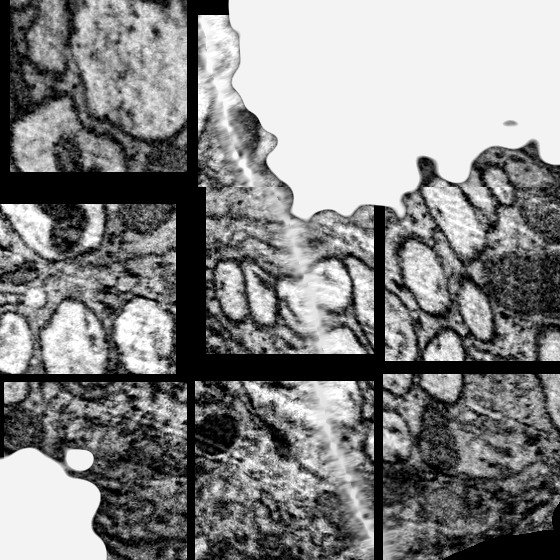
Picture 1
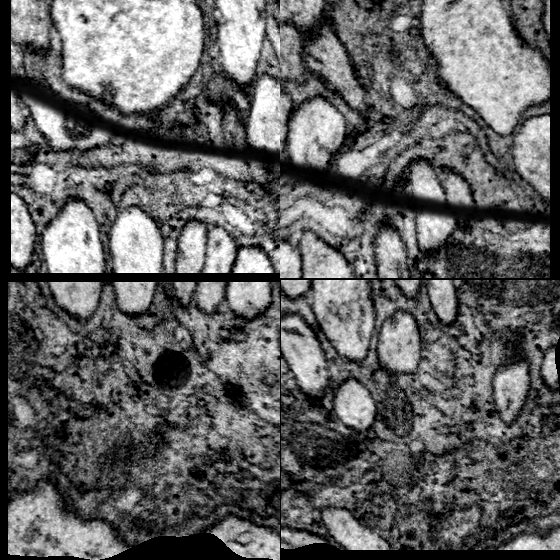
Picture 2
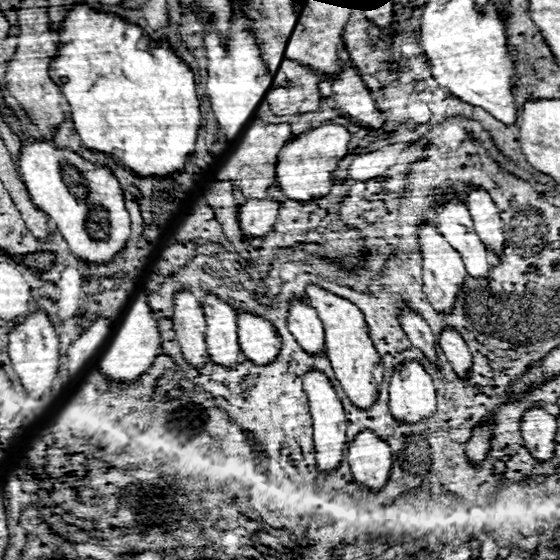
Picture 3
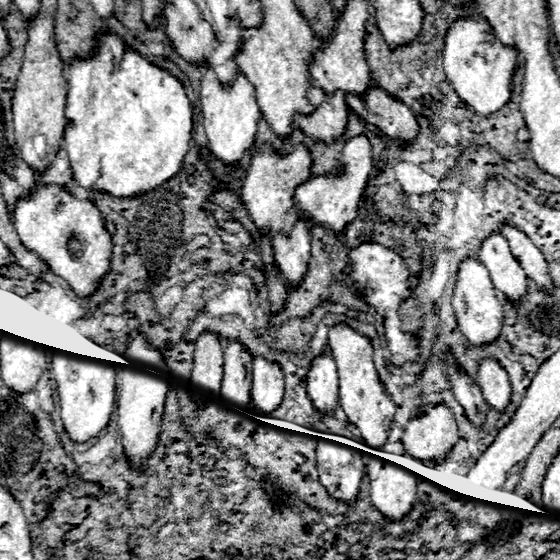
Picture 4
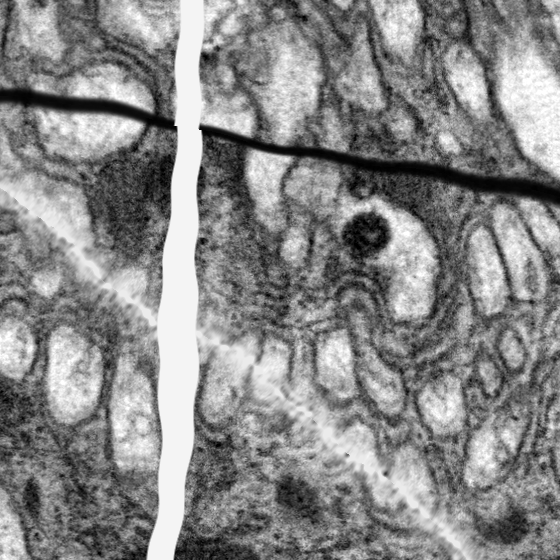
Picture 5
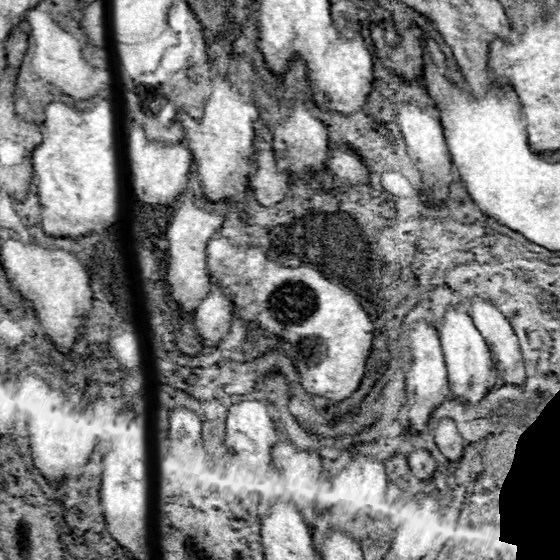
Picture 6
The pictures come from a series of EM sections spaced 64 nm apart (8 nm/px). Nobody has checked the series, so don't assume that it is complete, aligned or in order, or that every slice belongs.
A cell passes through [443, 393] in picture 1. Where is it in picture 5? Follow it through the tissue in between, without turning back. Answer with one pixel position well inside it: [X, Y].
[442, 407]

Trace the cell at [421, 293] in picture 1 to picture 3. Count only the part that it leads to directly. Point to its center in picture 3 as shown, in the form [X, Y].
[418, 332]

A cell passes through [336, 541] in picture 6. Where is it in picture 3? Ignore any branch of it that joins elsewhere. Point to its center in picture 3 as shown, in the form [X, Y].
[371, 462]

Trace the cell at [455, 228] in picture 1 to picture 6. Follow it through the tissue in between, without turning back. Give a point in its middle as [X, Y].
[428, 387]

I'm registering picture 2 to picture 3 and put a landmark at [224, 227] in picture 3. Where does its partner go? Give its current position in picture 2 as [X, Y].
[261, 172]

